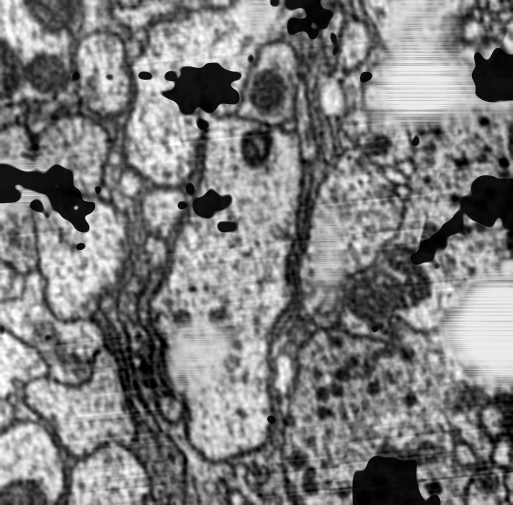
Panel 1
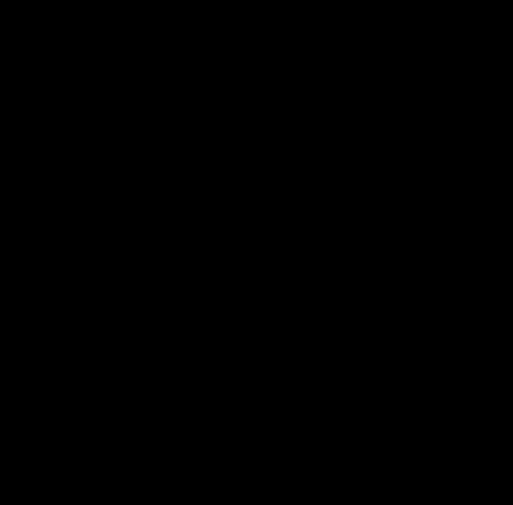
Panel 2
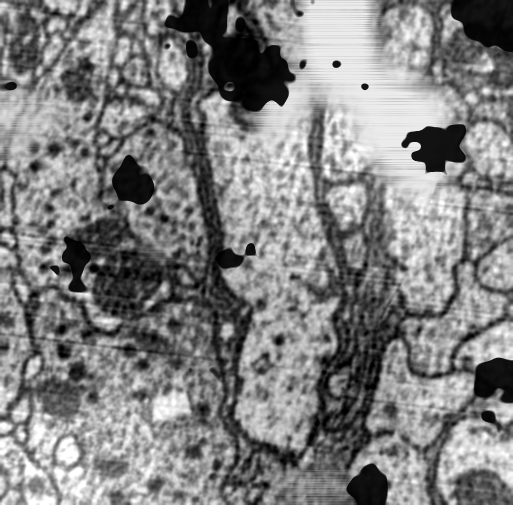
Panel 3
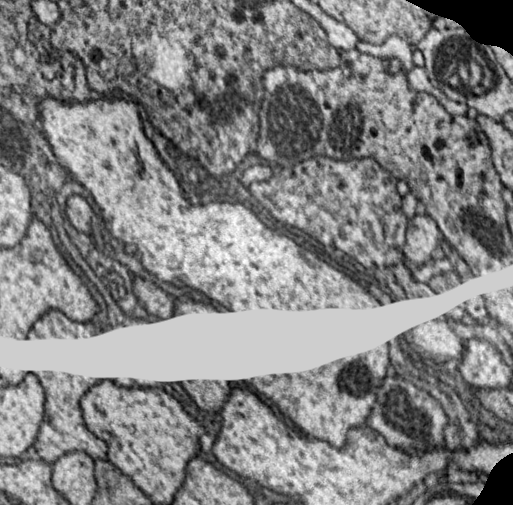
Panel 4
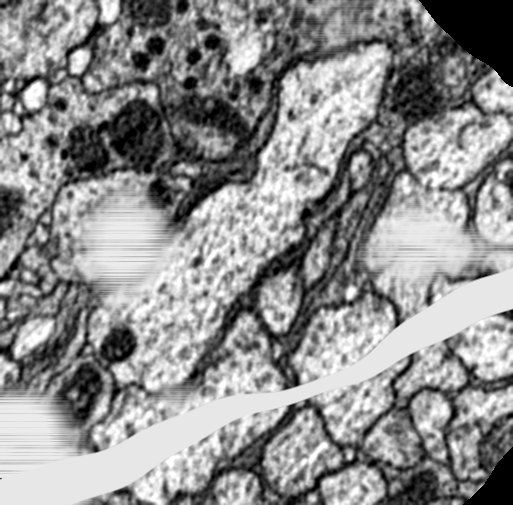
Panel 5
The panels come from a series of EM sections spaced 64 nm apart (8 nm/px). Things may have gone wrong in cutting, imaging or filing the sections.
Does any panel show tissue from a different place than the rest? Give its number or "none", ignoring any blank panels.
none

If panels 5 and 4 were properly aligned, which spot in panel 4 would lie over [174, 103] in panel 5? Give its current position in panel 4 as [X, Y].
[250, 98]

